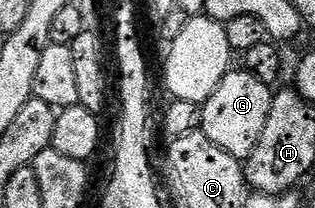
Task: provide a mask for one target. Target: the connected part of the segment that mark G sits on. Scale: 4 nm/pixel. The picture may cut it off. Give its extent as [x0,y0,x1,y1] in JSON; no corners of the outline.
[202,69,272,161]

